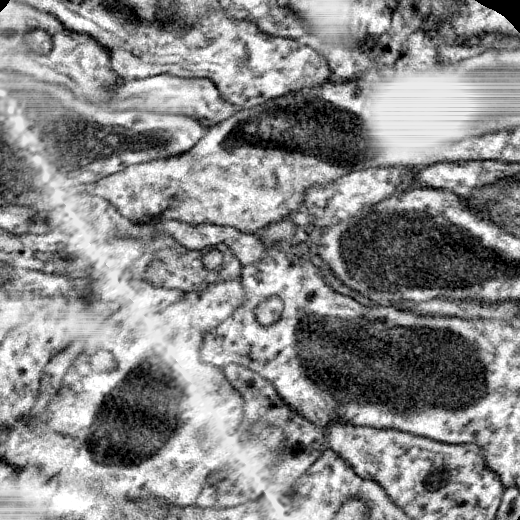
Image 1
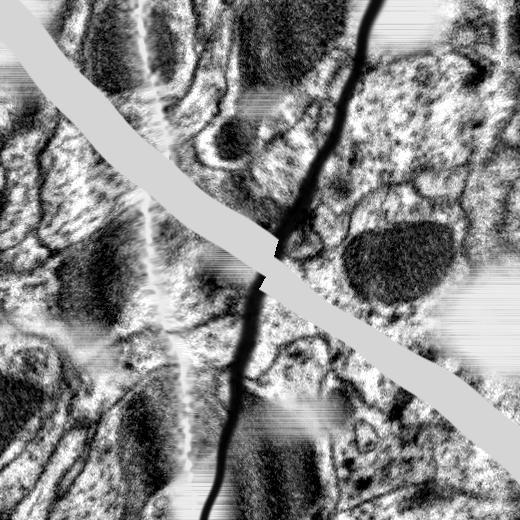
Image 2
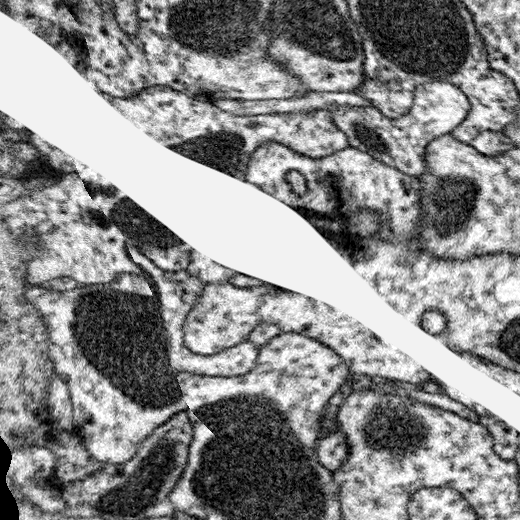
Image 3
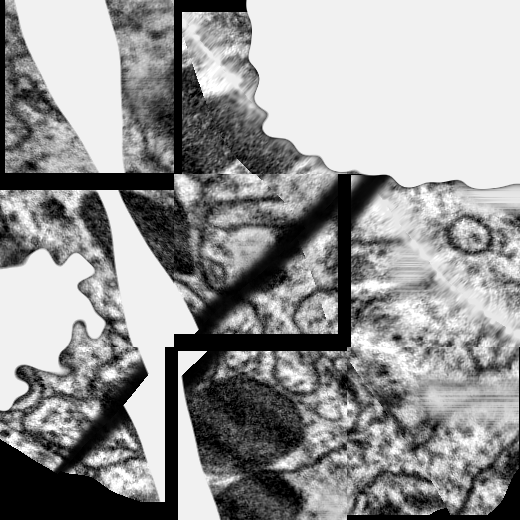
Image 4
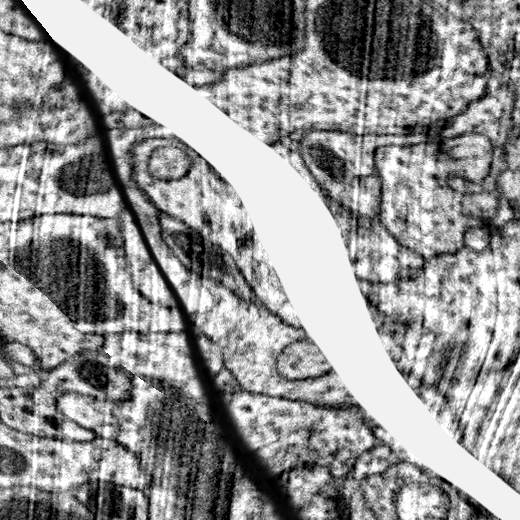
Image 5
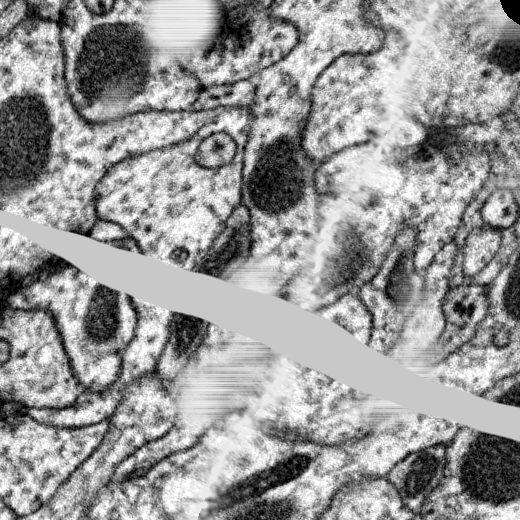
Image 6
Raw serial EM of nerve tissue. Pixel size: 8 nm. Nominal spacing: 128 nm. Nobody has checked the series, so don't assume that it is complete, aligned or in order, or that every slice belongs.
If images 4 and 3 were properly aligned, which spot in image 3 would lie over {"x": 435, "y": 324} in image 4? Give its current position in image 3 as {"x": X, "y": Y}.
{"x": 505, "y": 214}

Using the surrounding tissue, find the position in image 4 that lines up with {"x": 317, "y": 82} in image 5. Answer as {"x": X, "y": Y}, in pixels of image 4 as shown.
{"x": 242, "y": 358}

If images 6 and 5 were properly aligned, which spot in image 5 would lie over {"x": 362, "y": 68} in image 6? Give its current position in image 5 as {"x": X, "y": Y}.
{"x": 19, "y": 159}

